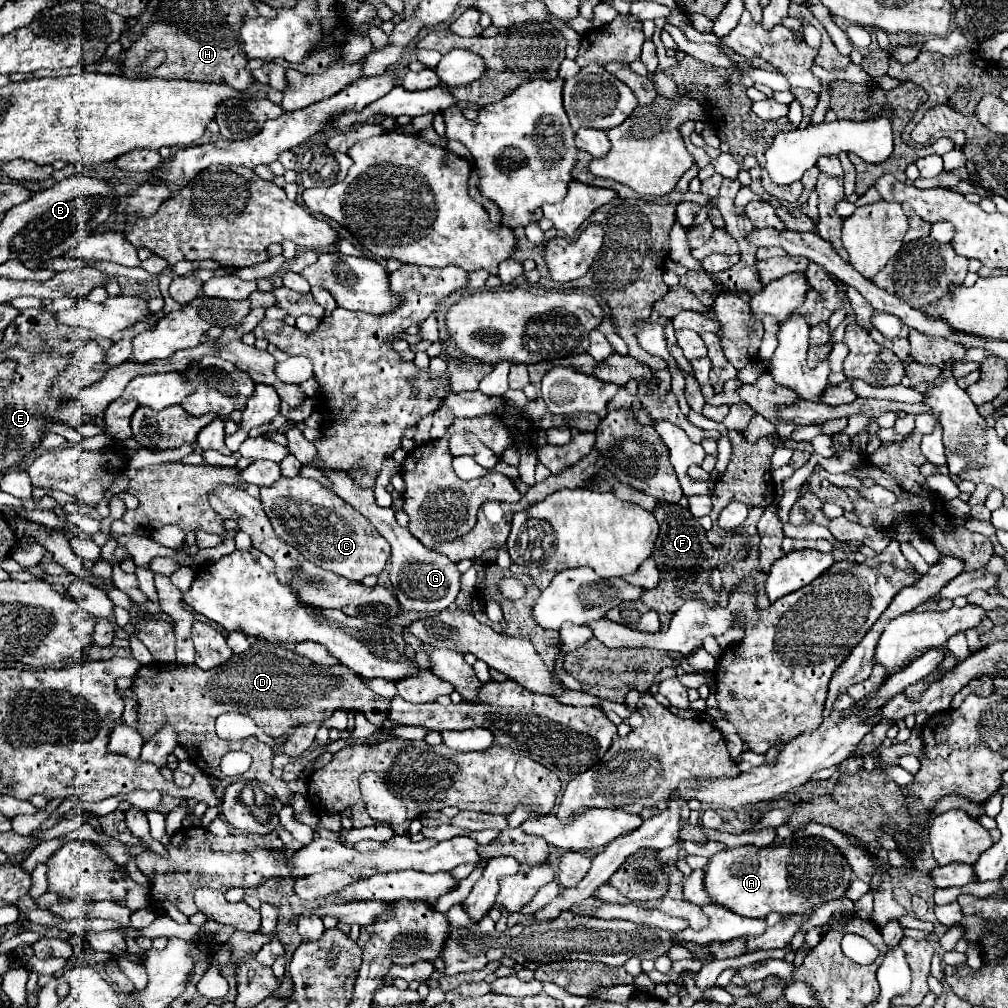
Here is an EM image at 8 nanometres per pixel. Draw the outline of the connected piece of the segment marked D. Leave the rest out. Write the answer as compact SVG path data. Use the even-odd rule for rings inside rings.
M256 641L246 653L232 655L230 661L210 671L180 663L144 665L134 677L132 691L138 695L138 733L142 739L148 741L162 727L172 725L178 743L188 751L190 761L200 771L216 779L224 779L224 773L220 771L220 759L234 749L230 747L230 741L243 739L244 743L256 743L260 740L264 745L272 745L274 740L268 736L270 733L280 735L302 723L324 721L338 709L362 711L370 723L380 727L386 719L390 703L388 699L376 695L346 665L338 663L332 667L318 667L310 659L298 655L294 647L266 641ZM222 705L254 709L254 721L258 727L244 713L230 711L220 715ZM214 721L216 735L220 739L214 735Z

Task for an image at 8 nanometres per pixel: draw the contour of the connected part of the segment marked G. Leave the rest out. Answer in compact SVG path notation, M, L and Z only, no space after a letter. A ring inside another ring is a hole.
M290 429L286 433L288 437L288 449L290 453L302 463L302 465L310 465L316 467L318 471L322 471L326 475L326 479L332 483L332 491L344 499L348 505L352 505L356 511L360 511L366 519L370 519L370 523L378 529L378 533L390 543L392 547L392 555L390 555L390 585L396 593L398 603L408 609L408 611L430 611L430 613L438 613L448 609L458 593L462 591L462 583L460 577L462 573L456 569L456 563L450 561L446 555L440 555L428 547L424 547L418 539L414 539L414 535L406 529L400 527L394 519L394 509L384 509L376 505L376 497L372 489L364 489L358 487L354 483L352 477L348 477L346 471L342 469L330 469L322 463L316 463L316 447L304 439L304 435L300 433L300 429Z

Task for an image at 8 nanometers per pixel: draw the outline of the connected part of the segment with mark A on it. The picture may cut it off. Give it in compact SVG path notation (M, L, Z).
M798 837L798 845L770 845L770 847L756 847L744 845L720 851L710 857L706 867L706 891L712 899L722 903L726 909L752 919L766 919L768 913L780 915L802 915L808 909L844 897L846 889L852 883L852 867L848 865L846 857L840 849L822 837Z

